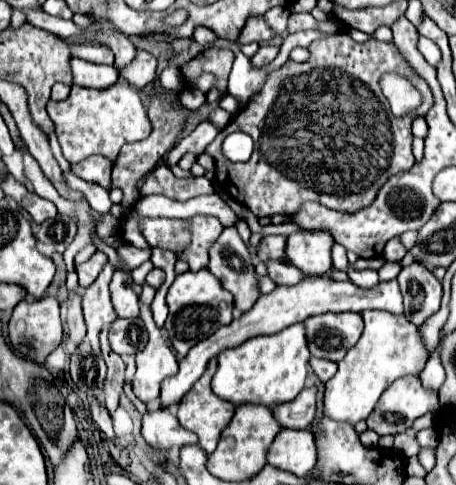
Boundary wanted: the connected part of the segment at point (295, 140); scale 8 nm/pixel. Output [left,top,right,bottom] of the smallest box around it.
[206,34,434,218]

